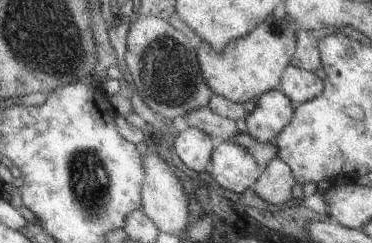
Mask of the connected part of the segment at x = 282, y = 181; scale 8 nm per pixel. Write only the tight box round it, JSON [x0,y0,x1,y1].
[252,157,294,204]

